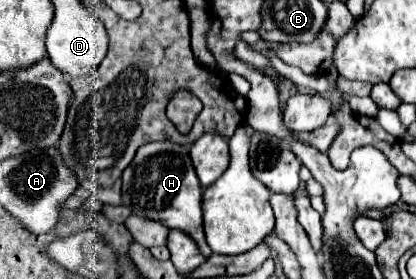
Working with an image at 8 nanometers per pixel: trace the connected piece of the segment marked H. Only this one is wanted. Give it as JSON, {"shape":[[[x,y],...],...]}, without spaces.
{"shape":[[[155,141],[139,147],[135,159],[123,171],[123,205],[129,207],[133,215],[161,221],[169,229],[185,231],[201,247],[201,253],[209,257],[211,249],[205,243],[201,195],[203,187],[195,175],[187,147],[171,141]]]}

